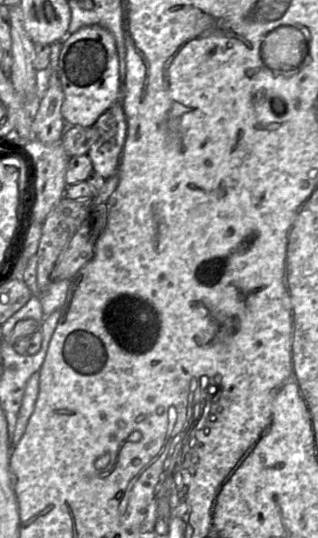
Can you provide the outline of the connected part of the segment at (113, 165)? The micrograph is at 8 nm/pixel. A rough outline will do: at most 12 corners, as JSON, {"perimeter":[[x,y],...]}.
{"perimeter":[[121,100],[91,126],[89,156],[104,179],[117,173],[127,137]]}

